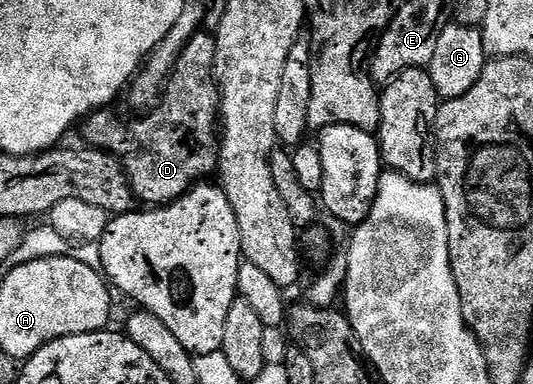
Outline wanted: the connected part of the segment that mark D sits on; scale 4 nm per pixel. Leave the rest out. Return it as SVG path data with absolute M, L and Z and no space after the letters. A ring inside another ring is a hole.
M200 31L184 47L176 67L166 78L166 87L160 100L145 115L138 115L135 121L126 122L117 117L114 109L107 107L90 114L81 126L82 137L87 146L105 149L118 158L126 172L128 183L134 189L134 196L143 206L161 207L179 201L195 185L215 176L218 167L218 143L220 140L220 102L218 81L214 78L217 36L213 32Z

